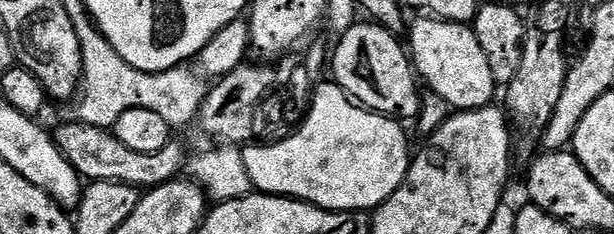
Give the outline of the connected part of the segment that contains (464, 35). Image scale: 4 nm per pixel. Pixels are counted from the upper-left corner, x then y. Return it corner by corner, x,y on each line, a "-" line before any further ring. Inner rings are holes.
419,19
411,29
409,56
422,84
436,93
452,110
484,109
496,100
497,86
493,71
489,71
489,59
477,43
477,35
471,25
458,25
452,21

